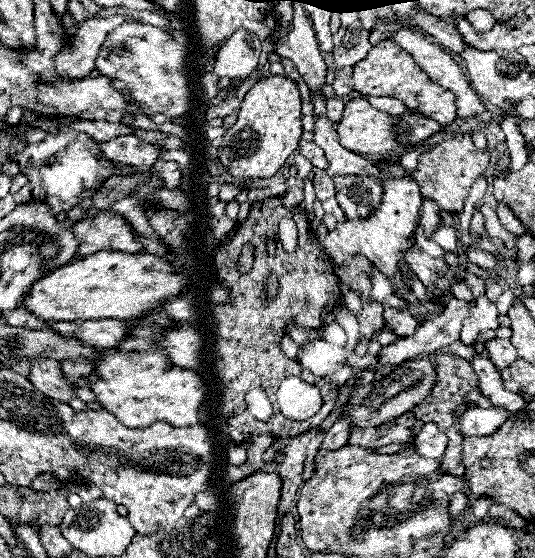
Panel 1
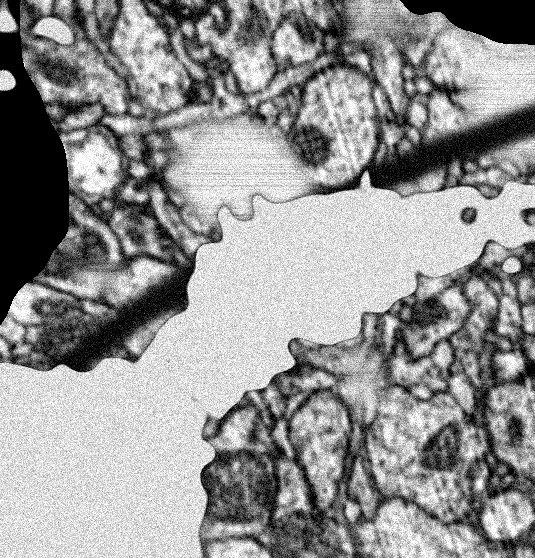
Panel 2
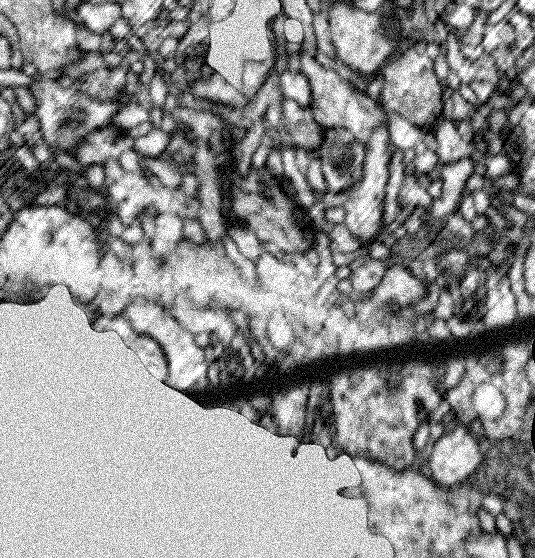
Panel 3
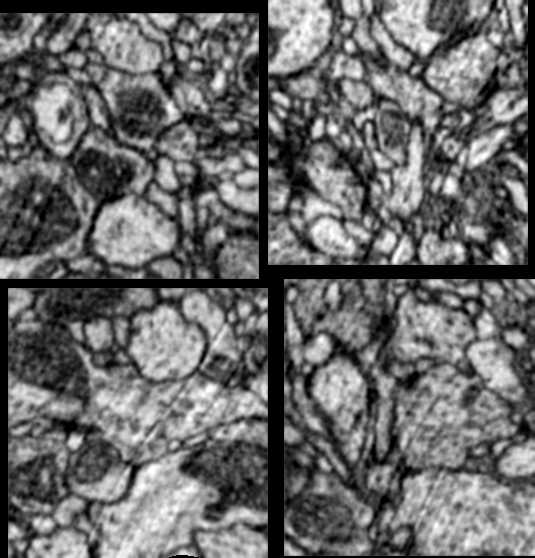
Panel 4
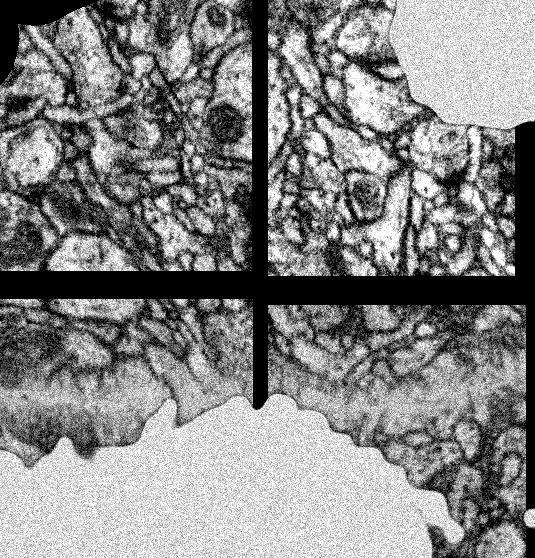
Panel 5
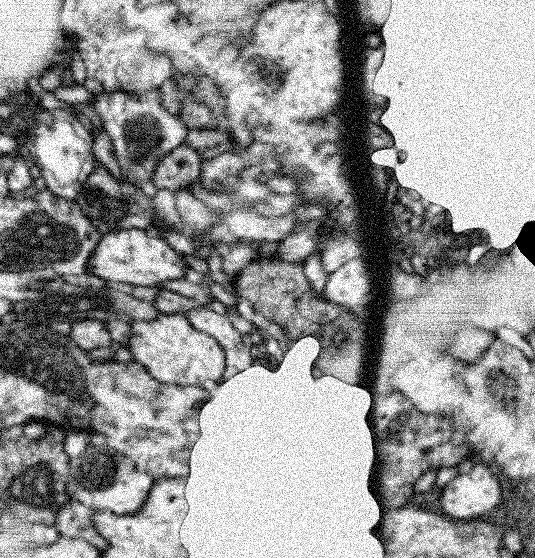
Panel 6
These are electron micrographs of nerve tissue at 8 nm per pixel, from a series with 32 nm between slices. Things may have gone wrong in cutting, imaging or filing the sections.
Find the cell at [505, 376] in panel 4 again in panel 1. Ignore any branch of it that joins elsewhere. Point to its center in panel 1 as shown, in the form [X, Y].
[431, 442]

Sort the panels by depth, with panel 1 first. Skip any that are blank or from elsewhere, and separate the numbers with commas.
1, 2, 5, 3, 6, 4

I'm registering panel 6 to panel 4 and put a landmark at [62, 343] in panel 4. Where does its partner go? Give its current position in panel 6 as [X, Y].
[49, 339]

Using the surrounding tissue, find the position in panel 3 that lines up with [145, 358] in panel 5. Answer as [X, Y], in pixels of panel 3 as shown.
[121, 315]

